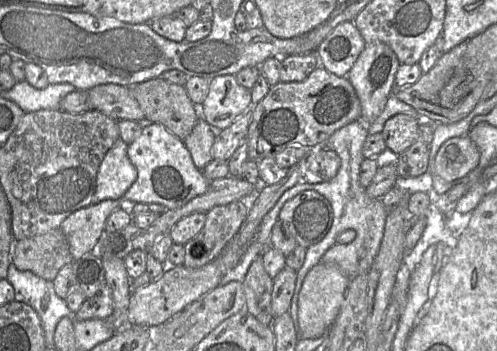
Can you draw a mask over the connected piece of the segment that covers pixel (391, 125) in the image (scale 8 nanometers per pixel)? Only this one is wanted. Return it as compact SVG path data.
M405 113L389 118L381 131L386 148L399 155L408 149L418 137L419 123Z

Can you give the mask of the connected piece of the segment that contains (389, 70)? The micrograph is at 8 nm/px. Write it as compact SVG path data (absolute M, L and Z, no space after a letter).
M366 43L347 79L353 86L361 105L360 119L368 126L380 115L393 91L395 76L400 66L395 52L385 43Z

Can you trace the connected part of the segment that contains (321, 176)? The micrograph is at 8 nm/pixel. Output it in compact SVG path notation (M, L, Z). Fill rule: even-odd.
M322 145L311 147L301 159L301 181L299 183L317 184L334 178L340 167L340 158L336 152Z

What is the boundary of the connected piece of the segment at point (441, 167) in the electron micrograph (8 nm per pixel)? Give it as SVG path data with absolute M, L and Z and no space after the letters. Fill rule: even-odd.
M450 138L435 156L435 174L447 182L460 179L477 167L479 159L479 150L470 138Z

